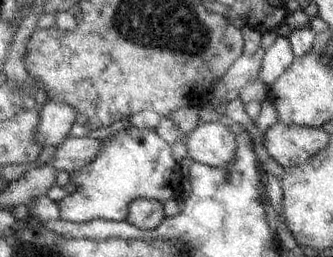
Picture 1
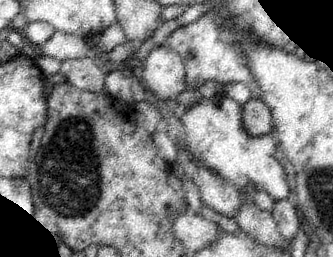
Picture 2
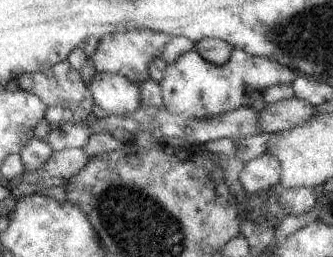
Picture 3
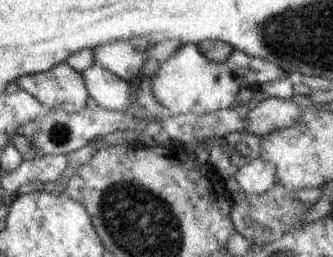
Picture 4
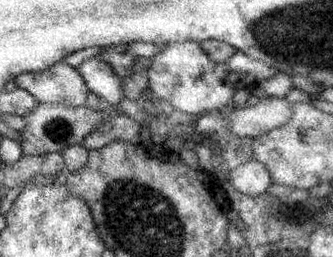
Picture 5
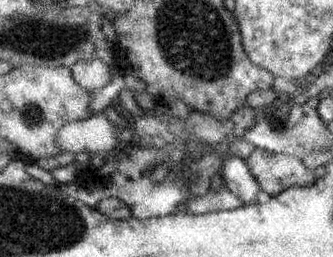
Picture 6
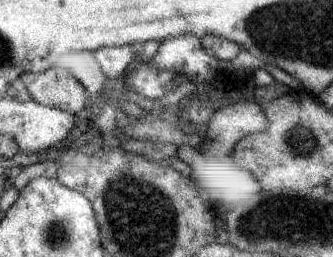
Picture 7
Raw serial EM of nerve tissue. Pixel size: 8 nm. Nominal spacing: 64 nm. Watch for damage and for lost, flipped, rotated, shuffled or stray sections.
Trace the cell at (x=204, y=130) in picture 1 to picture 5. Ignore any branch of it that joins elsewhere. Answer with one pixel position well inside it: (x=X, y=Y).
(x=106, y=84)

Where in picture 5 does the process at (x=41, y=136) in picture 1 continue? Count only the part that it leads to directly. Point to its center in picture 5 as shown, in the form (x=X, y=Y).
(x=252, y=179)

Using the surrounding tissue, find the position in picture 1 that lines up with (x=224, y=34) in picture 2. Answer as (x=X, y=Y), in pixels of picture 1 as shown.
(x=234, y=216)

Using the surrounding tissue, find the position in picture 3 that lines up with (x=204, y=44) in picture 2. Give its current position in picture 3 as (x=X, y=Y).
(x=122, y=48)

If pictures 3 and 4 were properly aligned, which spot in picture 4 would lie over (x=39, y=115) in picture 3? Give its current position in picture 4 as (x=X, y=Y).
(x=39, y=115)

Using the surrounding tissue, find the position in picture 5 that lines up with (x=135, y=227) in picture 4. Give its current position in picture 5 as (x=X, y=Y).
(x=137, y=228)

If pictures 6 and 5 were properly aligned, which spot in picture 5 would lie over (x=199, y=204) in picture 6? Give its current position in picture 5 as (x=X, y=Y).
(x=135, y=51)

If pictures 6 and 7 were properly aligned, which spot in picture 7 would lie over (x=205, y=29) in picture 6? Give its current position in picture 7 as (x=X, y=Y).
(x=130, y=229)

